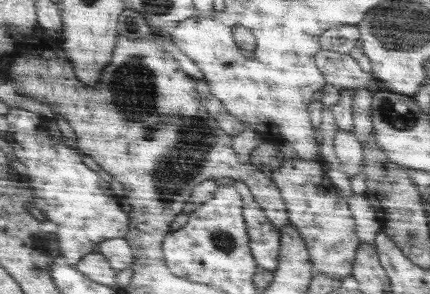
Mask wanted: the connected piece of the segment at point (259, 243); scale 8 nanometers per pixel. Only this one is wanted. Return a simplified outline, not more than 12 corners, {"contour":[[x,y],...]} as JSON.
{"contour":[[244,182],[232,186],[242,198],[249,245],[262,271],[280,265],[280,231]]}

